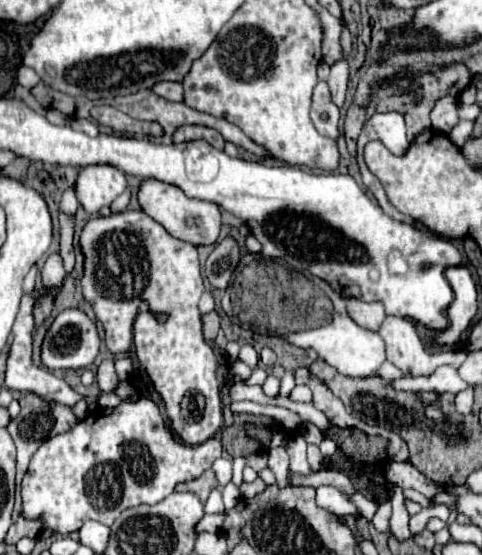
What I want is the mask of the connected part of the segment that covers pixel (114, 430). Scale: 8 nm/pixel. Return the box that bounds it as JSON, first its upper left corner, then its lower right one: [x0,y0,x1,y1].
[22,397,222,535]

